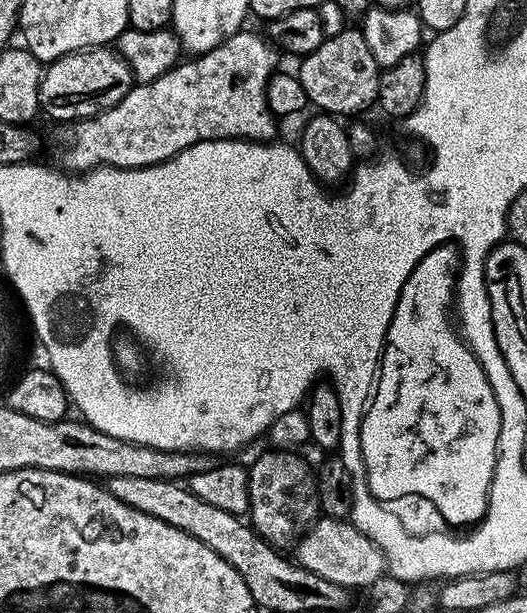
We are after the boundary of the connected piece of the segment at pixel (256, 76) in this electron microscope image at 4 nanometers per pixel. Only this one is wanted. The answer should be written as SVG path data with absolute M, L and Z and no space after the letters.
M241 29L235 35L231 35L226 41L222 41L222 45L218 45L214 49L197 54L187 63L181 61L172 67L166 73L162 73L162 77L158 77L149 83L136 83L130 93L126 93L126 97L122 97L122 101L118 101L118 105L114 105L110 109L106 109L102 113L93 115L91 119L82 119L73 122L71 125L64 125L60 131L60 135L64 138L64 148L60 151L59 166L68 173L83 173L86 171L94 171L98 167L152 167L156 163L165 163L168 159L173 159L180 151L185 151L190 145L200 143L203 139L246 139L249 141L272 141L277 138L276 123L277 116L273 115L272 110L268 108L268 81L270 76L277 70L276 55L278 51L275 46L263 34L255 35L249 29Z

